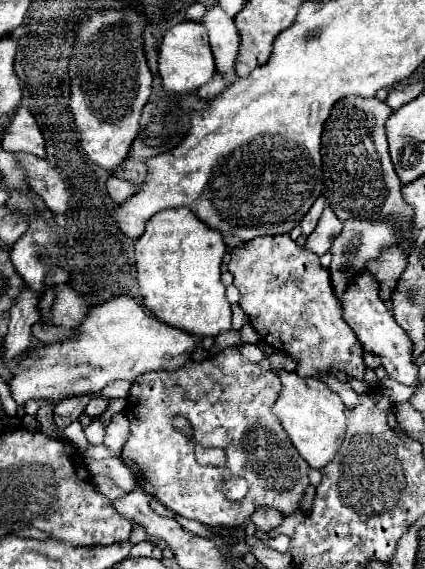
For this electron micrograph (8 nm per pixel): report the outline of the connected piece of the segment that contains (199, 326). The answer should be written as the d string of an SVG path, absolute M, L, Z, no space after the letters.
M170 208L146 222L144 234L136 240L138 284L146 308L166 324L192 330L196 336L216 336L230 330L230 304L220 282L220 264L226 252L222 234L204 226L192 210Z

